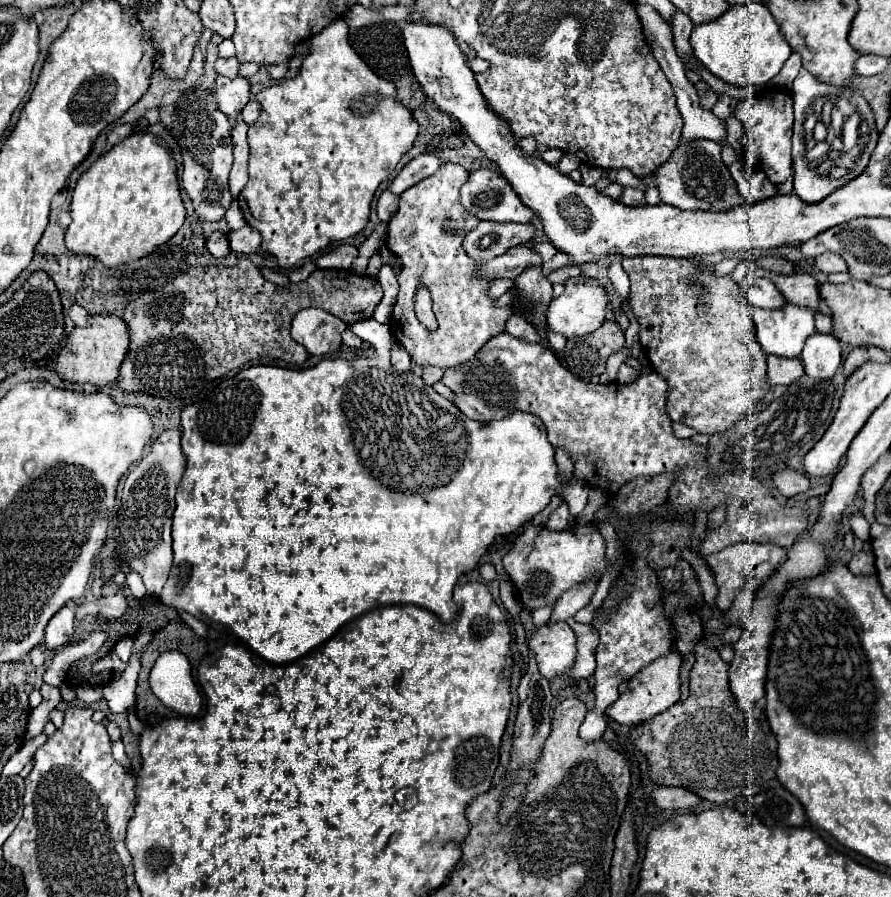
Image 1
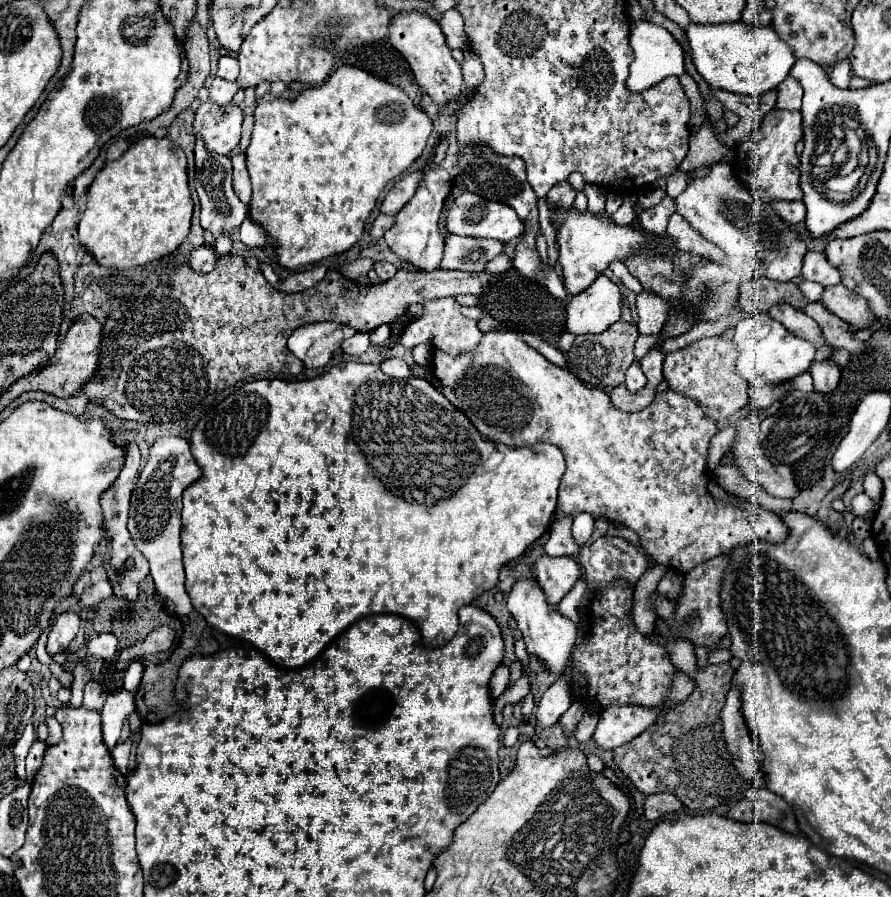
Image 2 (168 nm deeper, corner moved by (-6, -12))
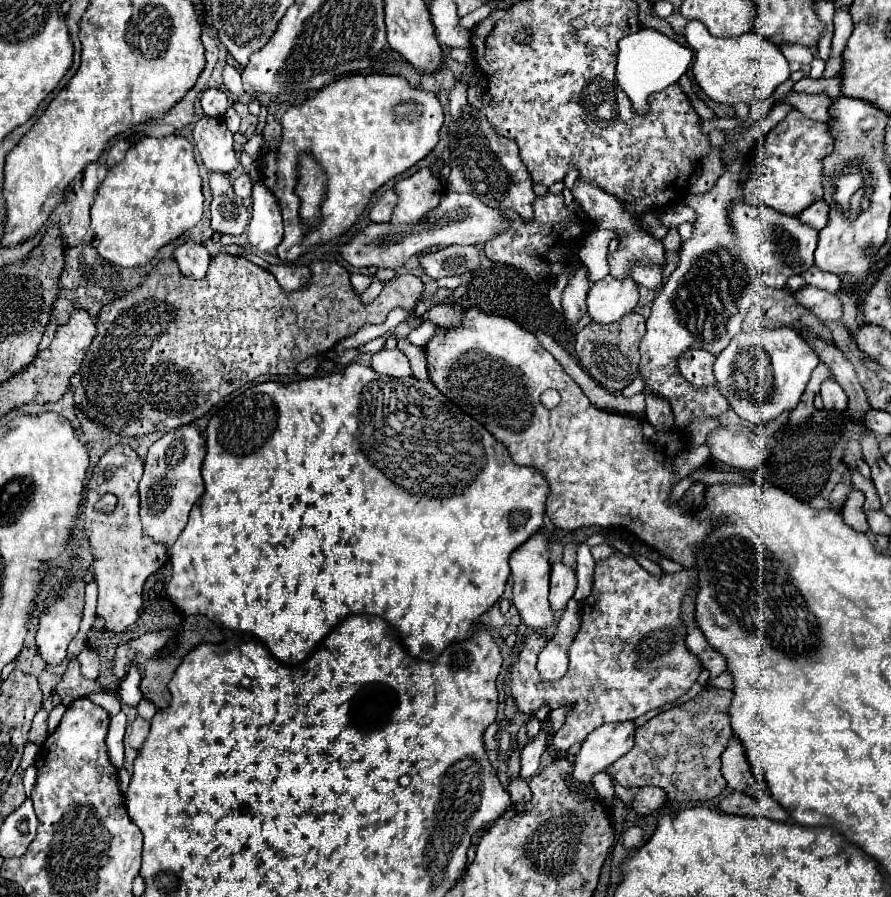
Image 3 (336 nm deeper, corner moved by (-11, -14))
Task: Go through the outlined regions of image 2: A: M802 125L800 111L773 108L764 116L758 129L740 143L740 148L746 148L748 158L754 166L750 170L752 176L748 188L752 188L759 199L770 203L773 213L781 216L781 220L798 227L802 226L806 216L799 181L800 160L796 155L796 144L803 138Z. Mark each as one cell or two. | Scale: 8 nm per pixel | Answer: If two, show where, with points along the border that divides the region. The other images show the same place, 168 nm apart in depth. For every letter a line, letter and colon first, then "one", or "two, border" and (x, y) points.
A: two, border (801, 199), (772, 199), (770, 202)

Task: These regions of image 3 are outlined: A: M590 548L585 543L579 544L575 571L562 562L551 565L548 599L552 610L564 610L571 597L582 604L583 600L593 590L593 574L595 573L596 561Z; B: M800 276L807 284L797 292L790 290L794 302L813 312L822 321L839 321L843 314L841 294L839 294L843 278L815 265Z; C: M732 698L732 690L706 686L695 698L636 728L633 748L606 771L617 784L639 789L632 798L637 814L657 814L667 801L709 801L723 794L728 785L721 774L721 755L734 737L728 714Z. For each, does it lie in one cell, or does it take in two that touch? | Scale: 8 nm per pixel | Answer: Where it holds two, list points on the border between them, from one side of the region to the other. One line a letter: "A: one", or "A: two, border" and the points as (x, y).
A: two, border (575, 571), (577, 586), (572, 593), (572, 597)
B: two, border (807, 284), (823, 289), (838, 294)
C: two, border (638, 788), (643, 785), (656, 785), (664, 792), (667, 800)

